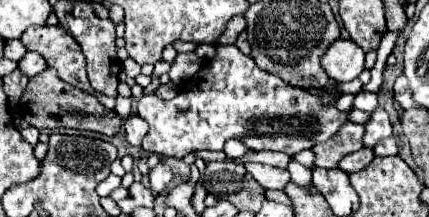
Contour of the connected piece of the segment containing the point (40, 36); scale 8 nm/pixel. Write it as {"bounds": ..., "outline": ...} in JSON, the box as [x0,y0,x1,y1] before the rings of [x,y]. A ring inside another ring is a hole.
{"bounds":[20,25,116,109],"outline":[[[42,25],[42,27],[28,27],[20,39],[28,51],[36,51],[40,53],[48,67],[54,67],[60,75],[60,79],[64,79],[66,83],[70,83],[76,89],[82,89],[86,93],[94,93],[94,97],[108,109],[114,109],[116,99],[106,97],[106,95],[96,95],[96,91],[90,87],[88,79],[86,79],[86,61],[84,55],[78,47],[78,43],[74,41],[74,37],[66,31],[62,31],[60,25],[50,27],[50,25]]]}

